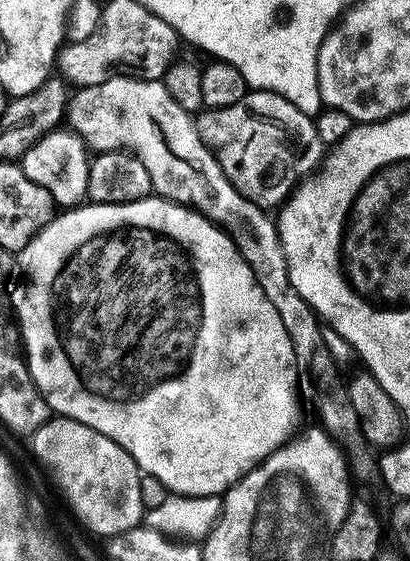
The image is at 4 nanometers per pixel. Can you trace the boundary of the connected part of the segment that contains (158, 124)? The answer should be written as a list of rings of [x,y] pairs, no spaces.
[[[115,75],[112,79],[102,81],[98,85],[79,88],[68,102],[66,123],[71,130],[84,138],[85,144],[93,152],[131,151],[146,165],[146,173],[150,173],[153,192],[161,199],[169,199],[172,203],[182,203],[199,211],[212,223],[219,223],[236,242],[236,247],[244,254],[244,259],[252,267],[256,280],[270,297],[270,303],[278,309],[278,317],[282,317],[282,325],[286,325],[286,333],[290,333],[290,341],[294,345],[296,365],[298,368],[298,387],[312,398],[316,411],[320,414],[319,422],[325,431],[334,439],[361,438],[358,425],[358,413],[354,413],[354,405],[350,405],[350,397],[345,380],[340,380],[341,368],[336,359],[326,349],[324,340],[325,328],[311,305],[303,299],[288,276],[288,262],[284,256],[284,246],[280,244],[280,233],[274,219],[265,208],[254,205],[254,201],[244,199],[238,189],[222,173],[214,152],[198,137],[195,118],[170,97],[166,85],[159,79],[133,79],[131,75]]]

